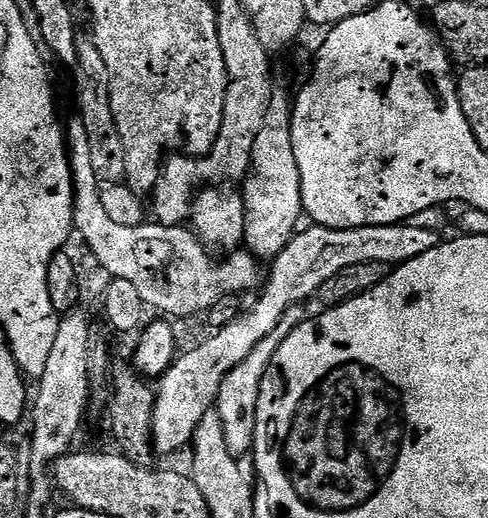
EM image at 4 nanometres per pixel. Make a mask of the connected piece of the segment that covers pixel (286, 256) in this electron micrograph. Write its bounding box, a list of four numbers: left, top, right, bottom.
[150,223,440,455]

